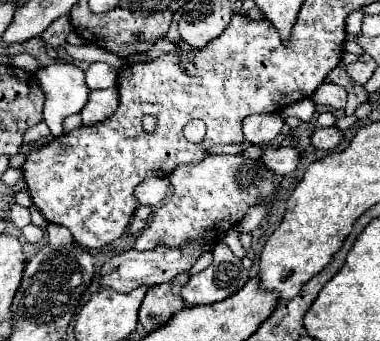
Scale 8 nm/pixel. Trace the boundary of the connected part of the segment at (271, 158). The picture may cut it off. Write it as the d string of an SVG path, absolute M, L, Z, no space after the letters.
M267 147L263 151L263 155L261 155L261 161L269 171L273 171L279 177L283 177L283 175L287 175L287 173L297 169L297 165L301 161L301 153L295 147L277 147L277 149Z

